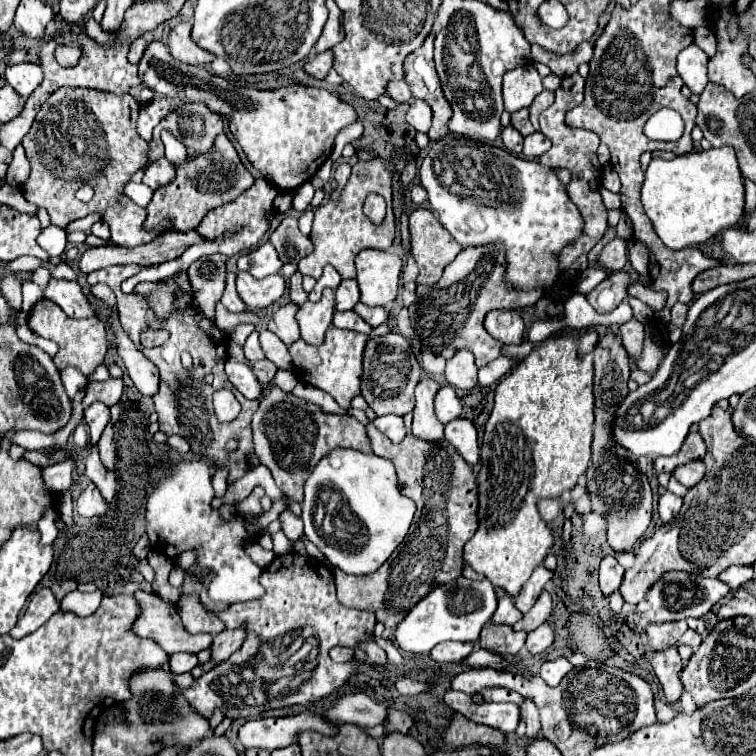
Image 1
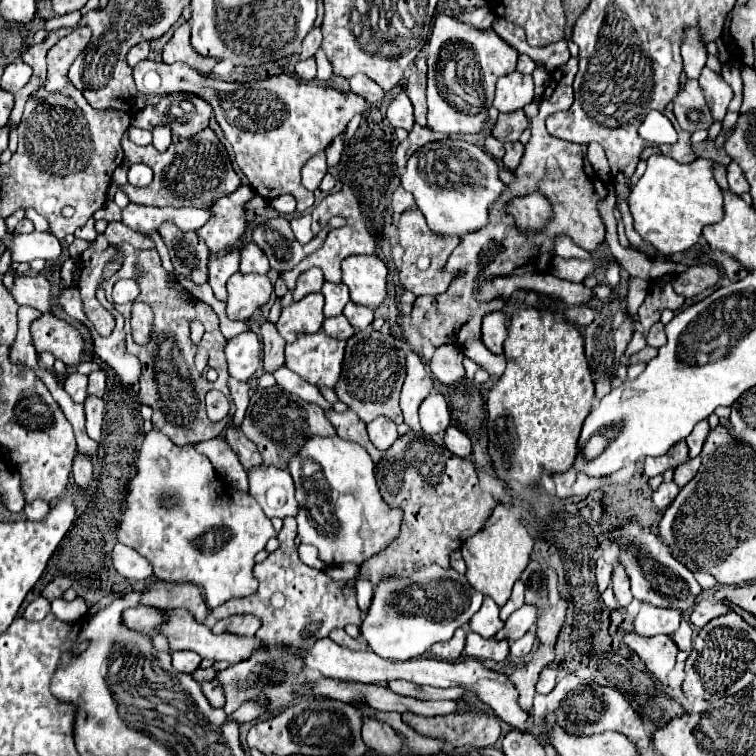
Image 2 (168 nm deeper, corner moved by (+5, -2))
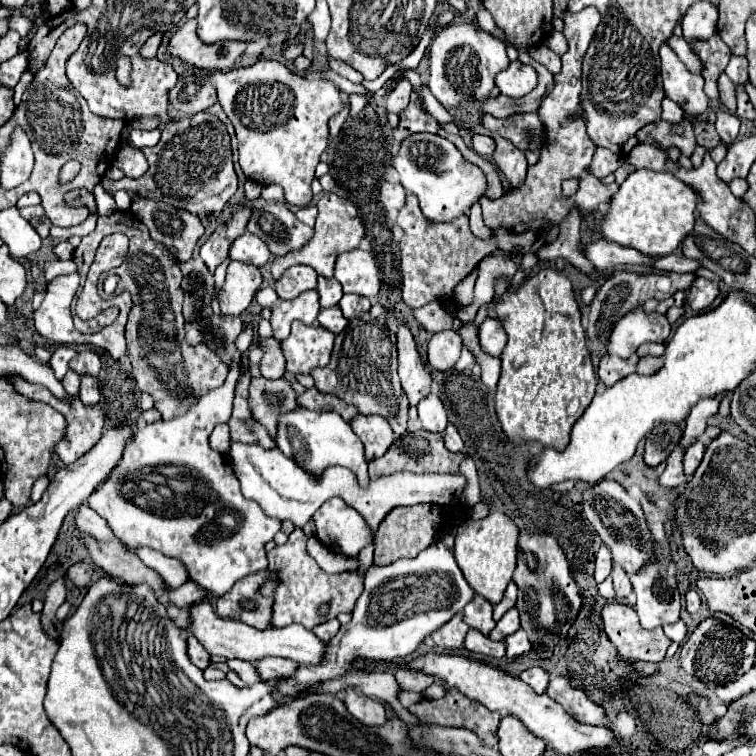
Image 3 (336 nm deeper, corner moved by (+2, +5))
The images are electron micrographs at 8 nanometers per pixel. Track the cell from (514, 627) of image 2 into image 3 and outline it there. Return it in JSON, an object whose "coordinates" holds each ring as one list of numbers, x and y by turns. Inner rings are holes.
{"coordinates":[[509,609,509,613,505,613,501,621,495,625,495,629,489,633,489,639,503,641,507,635,515,633,517,629,519,629,519,613,517,609]]}

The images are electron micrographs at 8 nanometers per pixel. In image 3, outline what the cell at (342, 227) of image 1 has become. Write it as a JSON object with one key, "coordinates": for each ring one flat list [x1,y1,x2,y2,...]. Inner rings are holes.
{"coordinates":[[323,193,317,201,319,207,319,215,317,215,317,223,315,223,315,233,313,237,297,251,287,253,285,257,275,257,273,265,271,265,271,273,275,279,279,279,283,275,285,269,293,267,293,265,309,265,317,271,317,275,323,277,333,277,333,265,335,265,335,257,343,251,353,251,359,247,359,241,363,239,363,225,357,217,357,209,353,207,353,203,349,199,343,199,335,193]]}

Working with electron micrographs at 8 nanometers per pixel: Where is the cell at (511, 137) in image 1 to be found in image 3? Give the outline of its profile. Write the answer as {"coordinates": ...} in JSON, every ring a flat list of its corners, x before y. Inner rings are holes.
{"coordinates":[[473,135,471,145,473,145,475,153,479,153,483,157,489,157,493,153,493,149,495,149,495,141,491,137,487,137,487,135]]}

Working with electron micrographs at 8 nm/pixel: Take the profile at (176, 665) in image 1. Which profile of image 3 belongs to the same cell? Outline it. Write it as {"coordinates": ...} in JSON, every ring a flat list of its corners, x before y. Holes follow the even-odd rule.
{"coordinates":[[189,637,187,643,189,643,189,659,191,659,191,663,197,665,199,669,207,669,209,663,211,663,211,655,205,653,205,647,195,637]]}

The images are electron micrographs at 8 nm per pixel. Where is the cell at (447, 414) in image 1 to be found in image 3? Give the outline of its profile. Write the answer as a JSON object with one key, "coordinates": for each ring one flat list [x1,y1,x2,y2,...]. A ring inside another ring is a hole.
{"coordinates":[[429,393,425,399,419,401,419,421,425,431,443,433,447,427,447,413,441,399,435,393]]}

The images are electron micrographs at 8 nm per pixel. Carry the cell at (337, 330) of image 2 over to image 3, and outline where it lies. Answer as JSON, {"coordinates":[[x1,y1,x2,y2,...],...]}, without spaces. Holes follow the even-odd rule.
{"coordinates":[[331,307,331,309,321,309,319,311,319,317,317,317,319,325,329,329,331,333,341,333,345,327,347,327,347,319,343,317,341,309,339,307]]}

